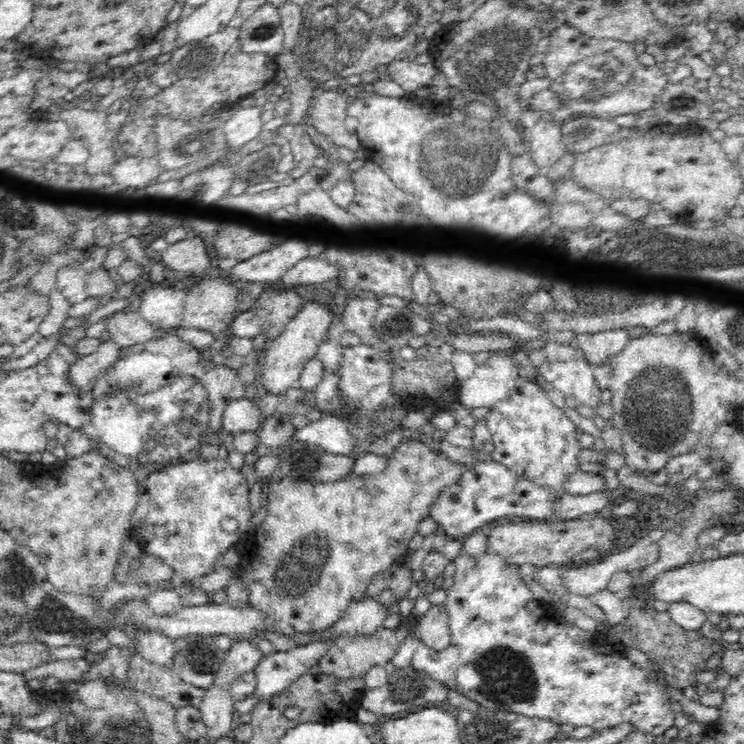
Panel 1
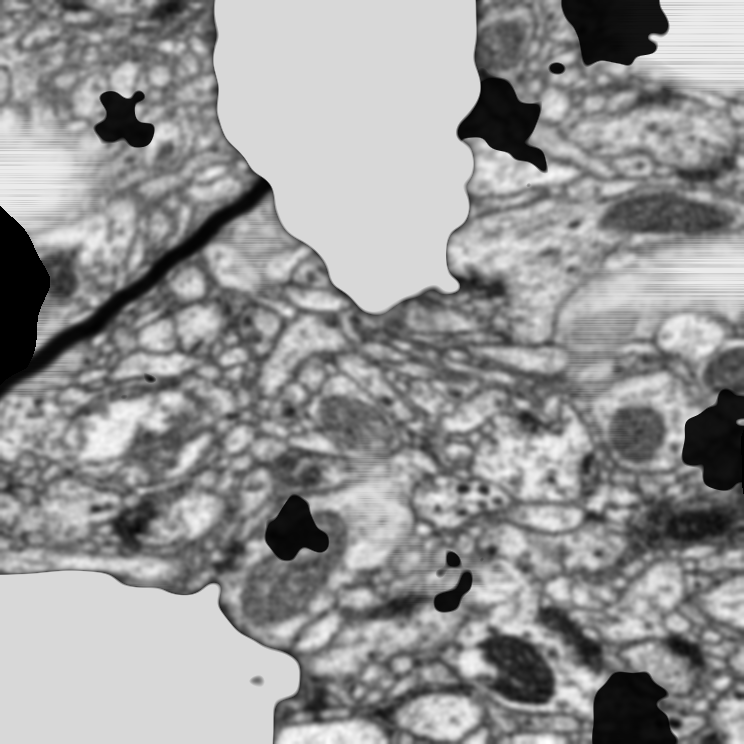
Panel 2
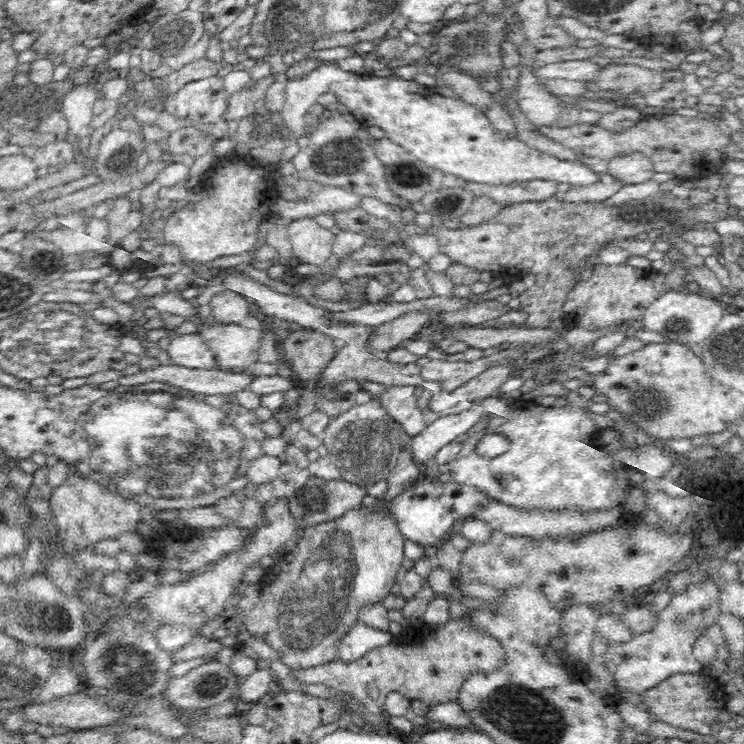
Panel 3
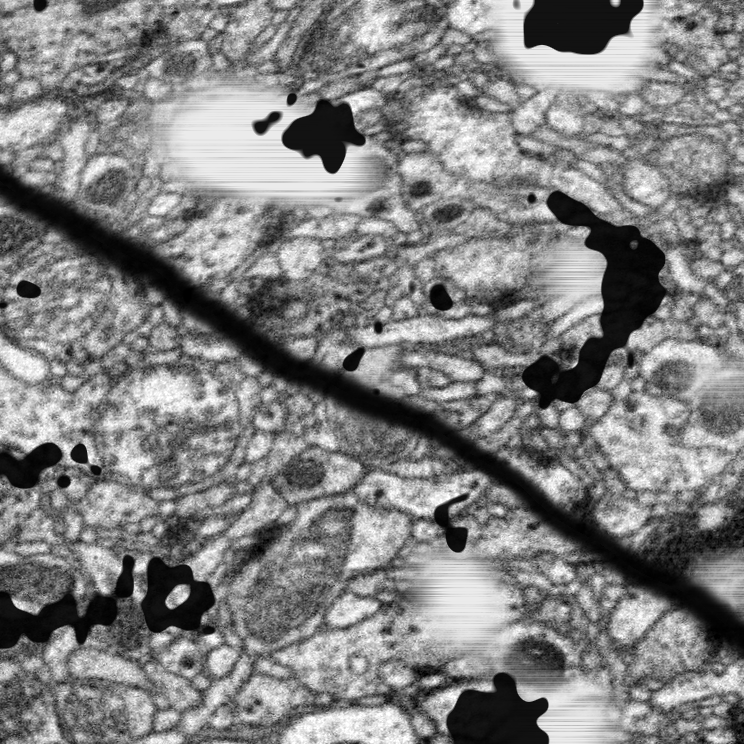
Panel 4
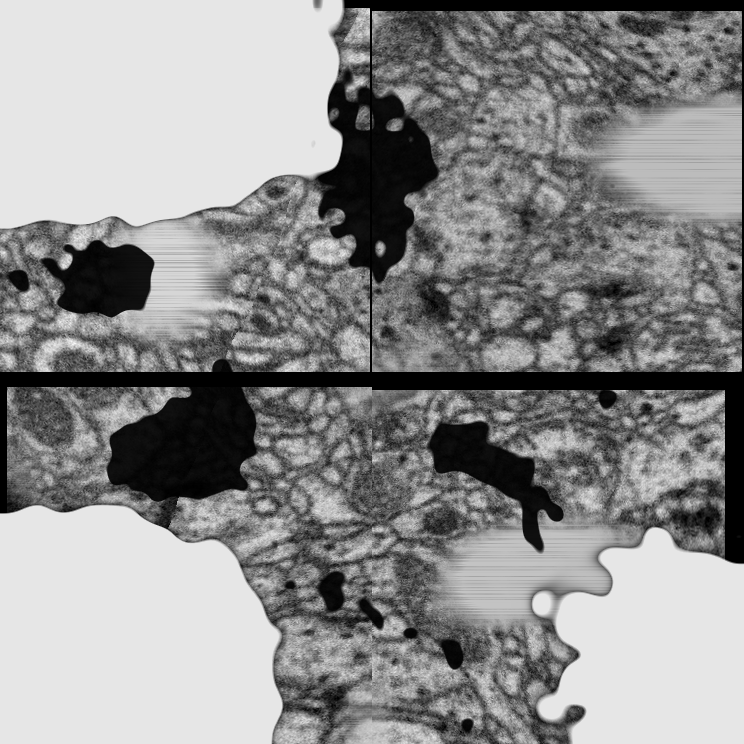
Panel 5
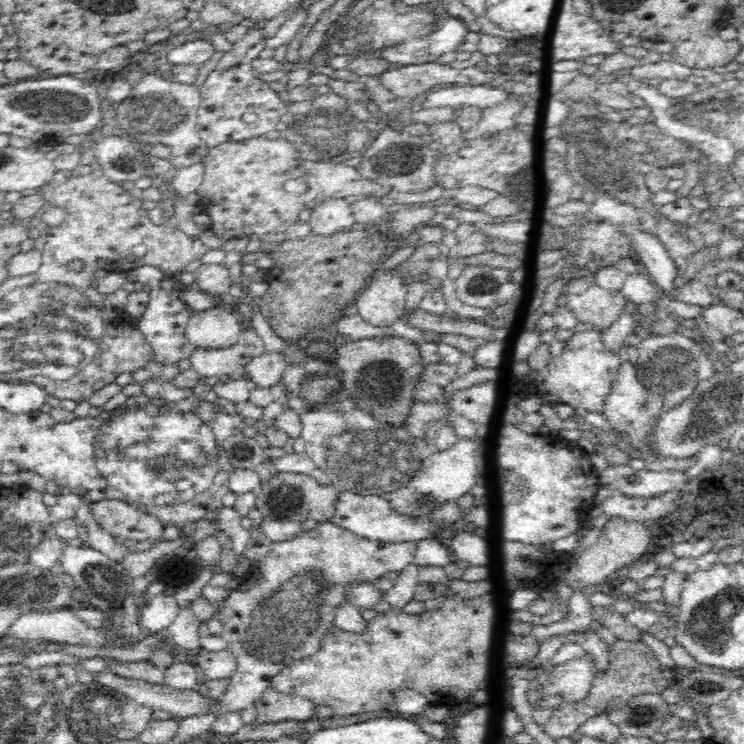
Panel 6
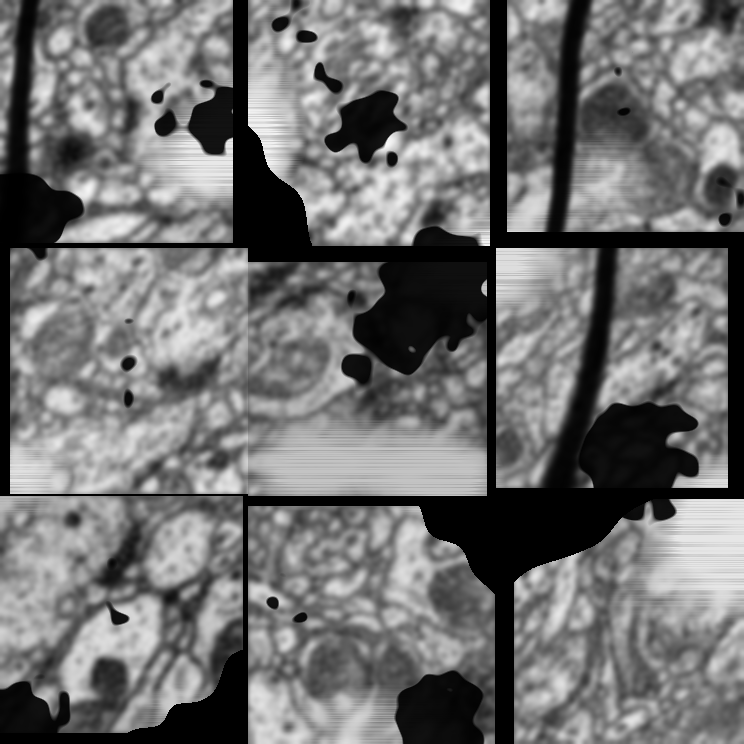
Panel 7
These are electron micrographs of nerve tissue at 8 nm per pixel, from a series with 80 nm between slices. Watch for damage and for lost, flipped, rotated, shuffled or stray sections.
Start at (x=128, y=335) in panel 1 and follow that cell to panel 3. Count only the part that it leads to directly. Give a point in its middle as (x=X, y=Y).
(x=203, y=382)

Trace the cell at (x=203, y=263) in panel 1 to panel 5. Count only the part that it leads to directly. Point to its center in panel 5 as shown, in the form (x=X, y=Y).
(x=507, y=311)

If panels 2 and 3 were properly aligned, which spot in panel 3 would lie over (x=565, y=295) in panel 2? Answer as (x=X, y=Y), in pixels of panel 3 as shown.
(x=574, y=279)

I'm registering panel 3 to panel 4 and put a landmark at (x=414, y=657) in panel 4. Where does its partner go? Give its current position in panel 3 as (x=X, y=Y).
(x=414, y=696)

